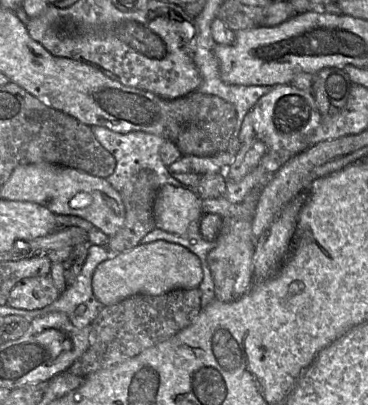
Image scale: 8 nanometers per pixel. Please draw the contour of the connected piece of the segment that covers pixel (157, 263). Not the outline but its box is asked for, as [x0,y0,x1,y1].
[92,240,202,306]

